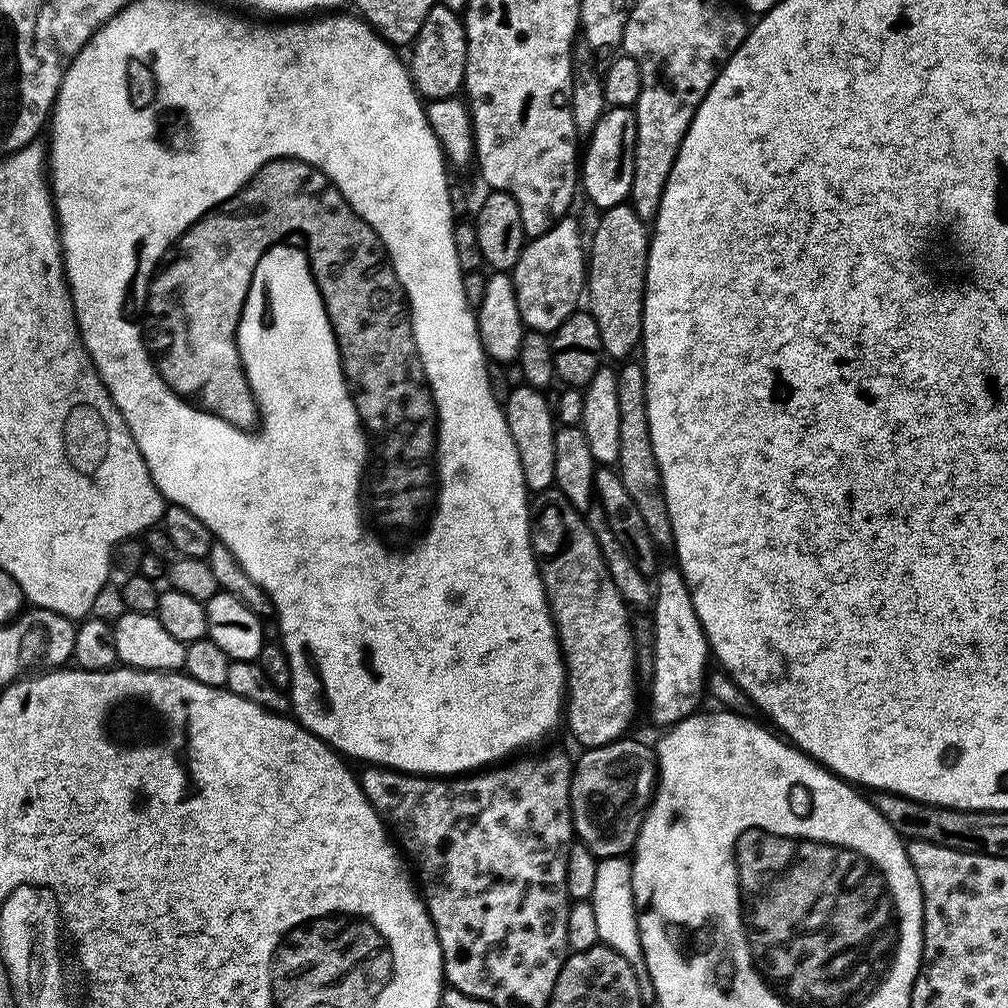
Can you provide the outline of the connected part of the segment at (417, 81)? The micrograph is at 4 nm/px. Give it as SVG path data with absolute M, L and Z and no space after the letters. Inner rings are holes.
M437 3L427 14L422 29L413 40L410 51L412 51L412 56L408 58L408 65L412 84L423 99L430 102L445 100L447 97L456 96L463 89L466 62L468 61L468 43L466 42L463 19L459 13L447 10L446 7Z

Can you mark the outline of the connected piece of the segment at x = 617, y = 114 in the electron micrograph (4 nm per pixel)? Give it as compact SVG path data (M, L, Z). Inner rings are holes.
M609 107L604 117L594 126L592 135L587 137L588 149L583 149L582 163L578 168L578 180L582 192L588 195L596 210L613 208L625 203L632 195L634 182L634 158L636 157L636 135L638 122L632 108Z

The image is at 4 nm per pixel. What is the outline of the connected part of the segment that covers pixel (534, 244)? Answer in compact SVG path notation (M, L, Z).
M565 218L557 222L546 234L533 236L527 241L518 258L518 262L510 269L514 282L514 290L518 298L518 314L522 318L525 329L533 332L555 332L566 318L577 311L579 302L586 292L586 236L580 233L580 224L573 218Z

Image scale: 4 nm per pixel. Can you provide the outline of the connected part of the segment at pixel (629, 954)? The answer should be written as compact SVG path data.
M606 856L600 860L594 894L590 903L594 906L594 918L598 921L600 943L618 950L634 966L634 974L638 974L640 998L644 1002L656 999L656 991L650 982L650 970L646 970L646 962L640 945L640 931L636 921L636 903L632 889L632 862L628 856Z

